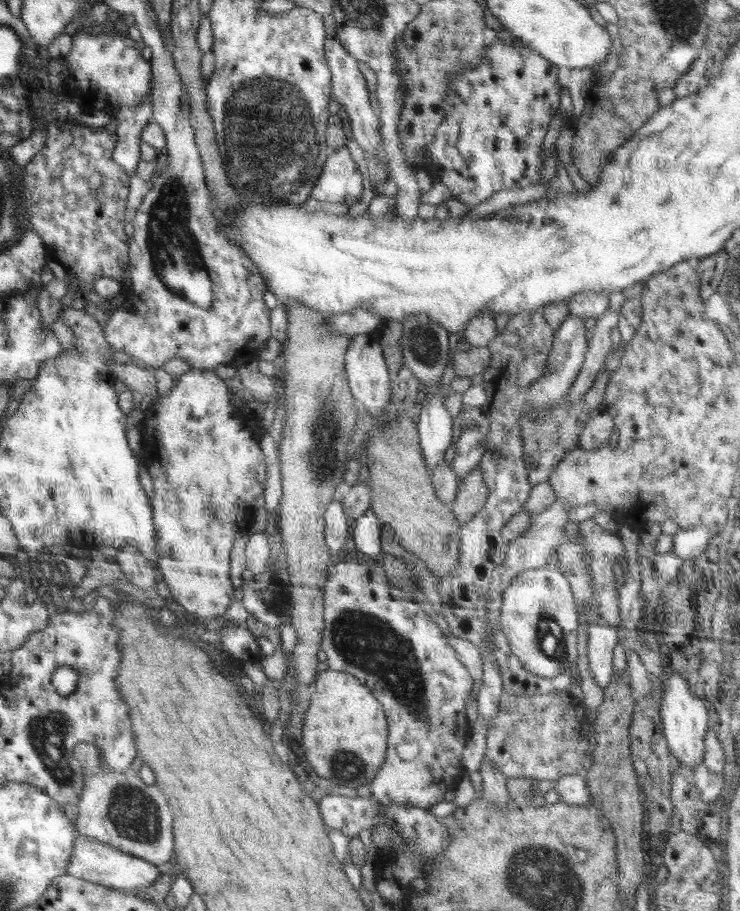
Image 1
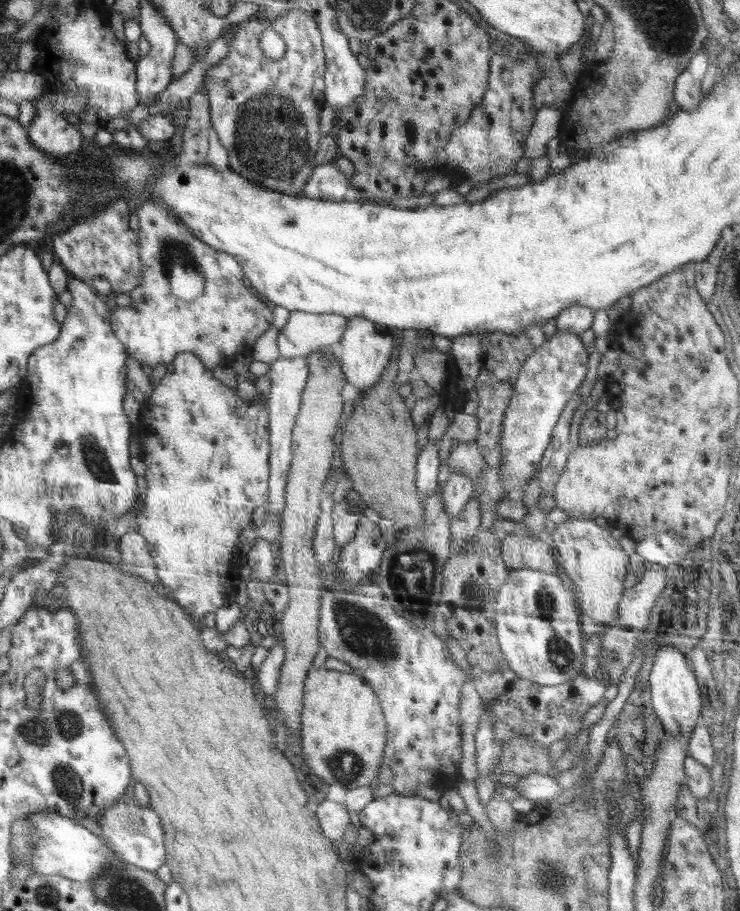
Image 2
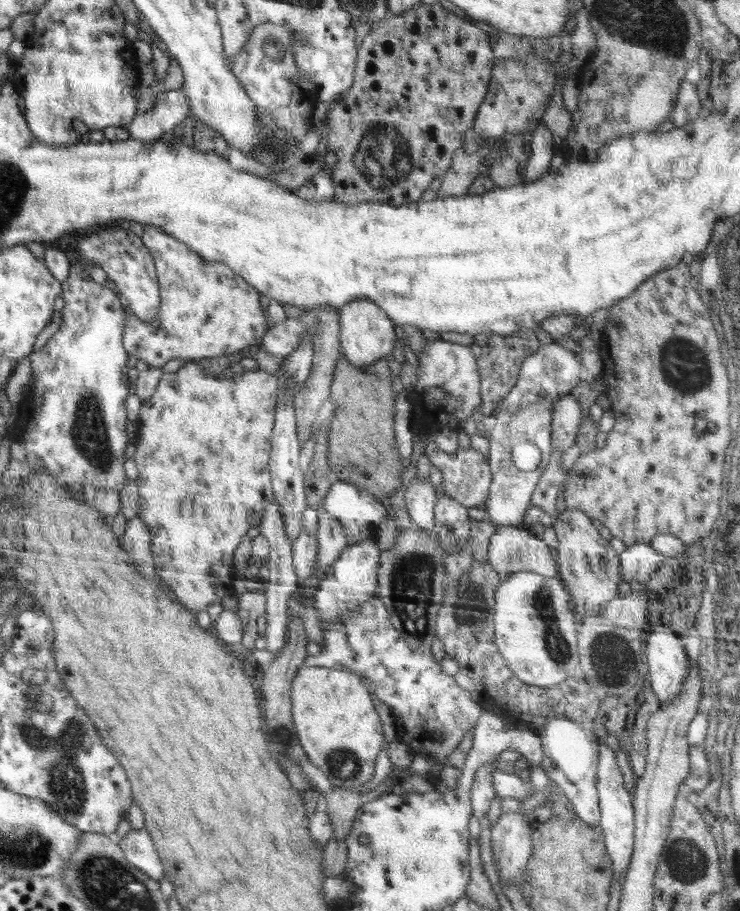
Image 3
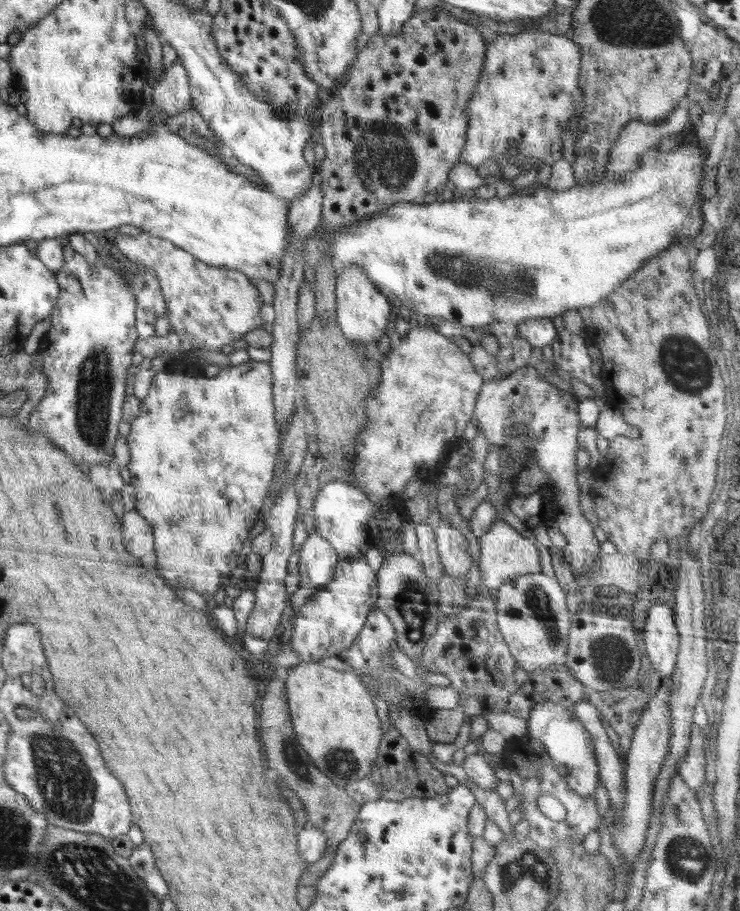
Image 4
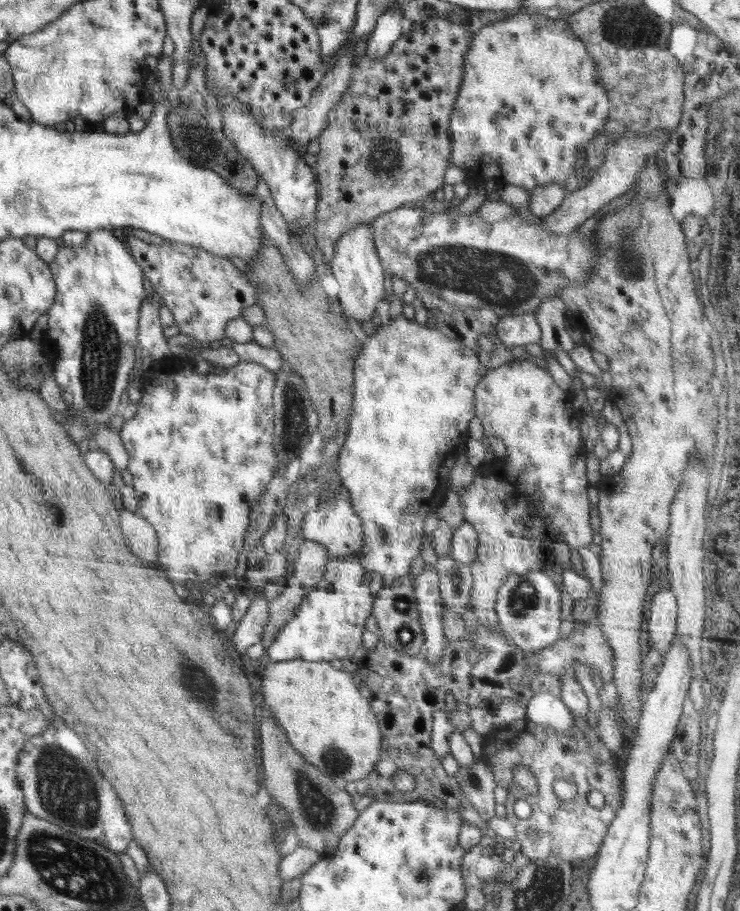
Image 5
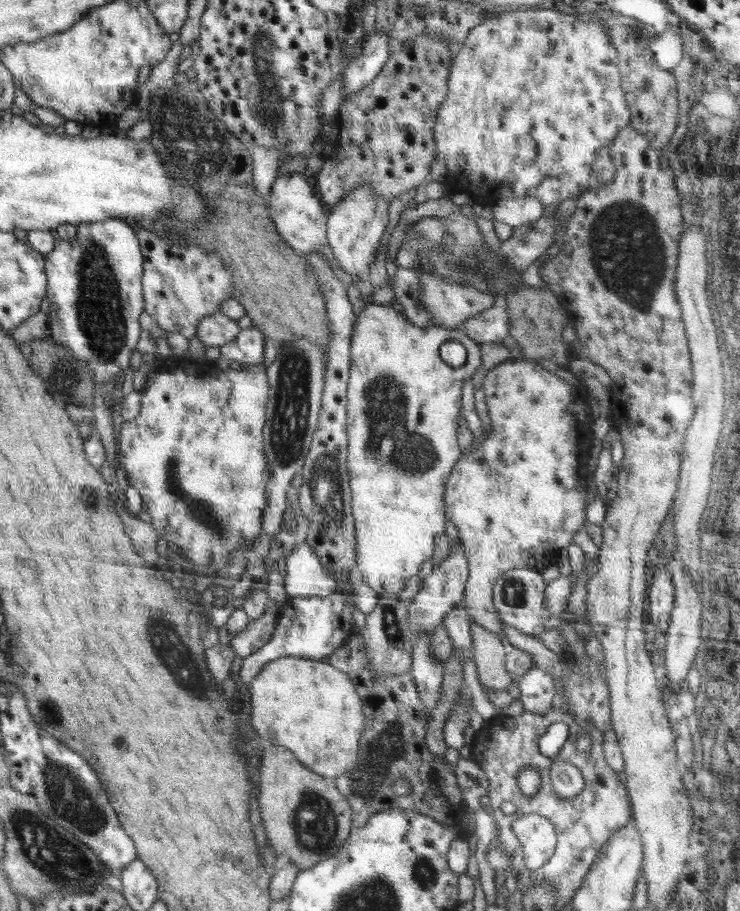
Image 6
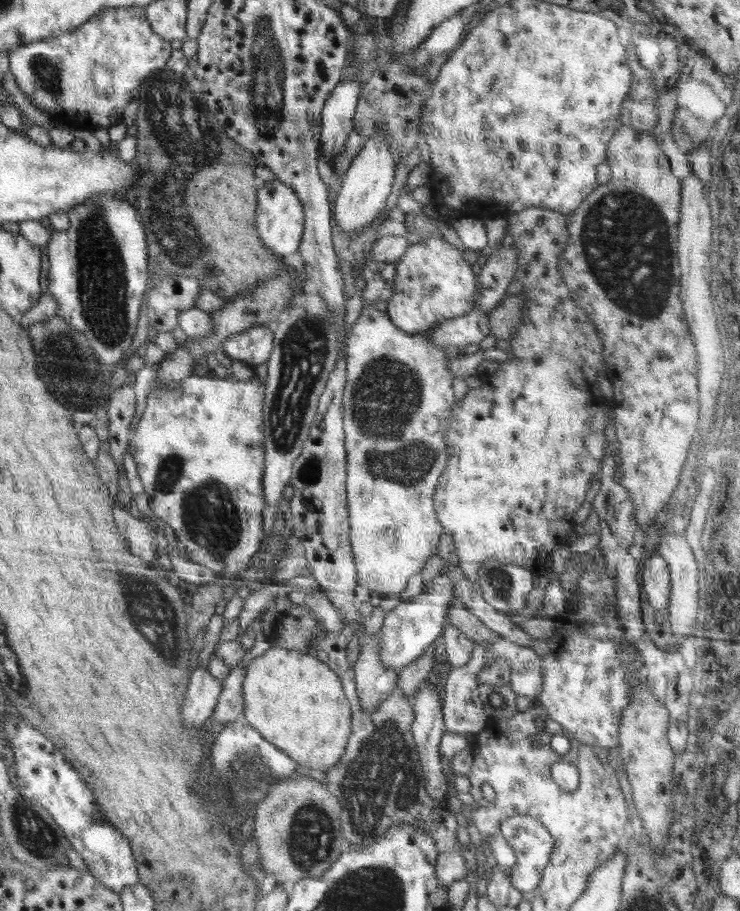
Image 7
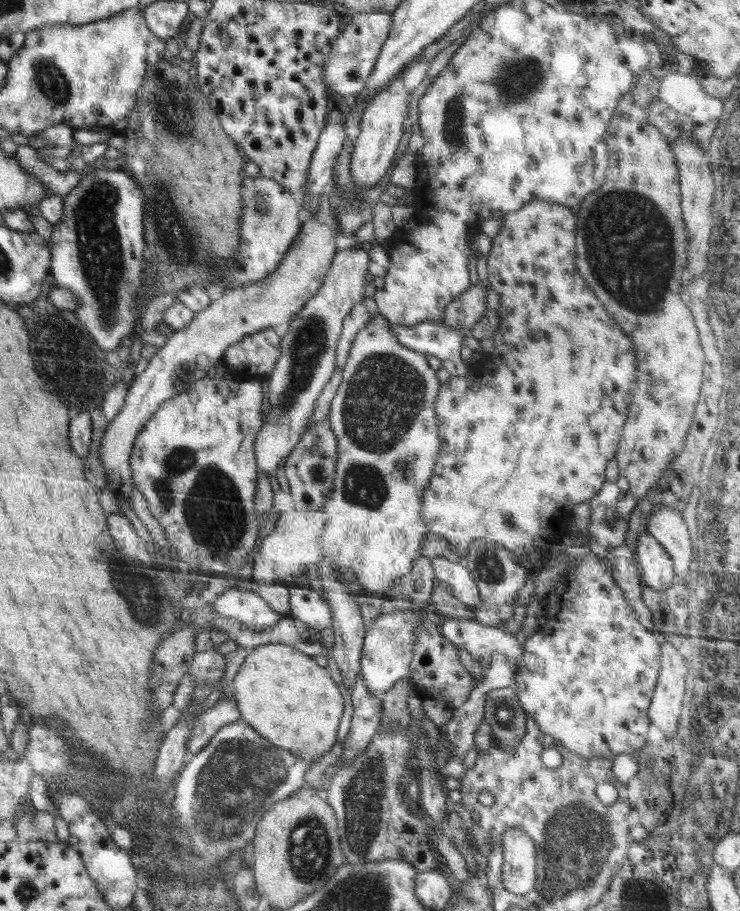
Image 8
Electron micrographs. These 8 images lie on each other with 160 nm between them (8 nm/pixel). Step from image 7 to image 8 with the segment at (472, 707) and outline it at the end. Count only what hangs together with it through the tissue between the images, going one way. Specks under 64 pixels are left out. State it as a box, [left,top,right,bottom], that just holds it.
[437,617,523,672]

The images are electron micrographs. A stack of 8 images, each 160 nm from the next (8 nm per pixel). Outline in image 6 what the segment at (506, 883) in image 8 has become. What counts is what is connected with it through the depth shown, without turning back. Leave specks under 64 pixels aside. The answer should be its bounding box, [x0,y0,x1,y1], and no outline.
[511,813,557,872]

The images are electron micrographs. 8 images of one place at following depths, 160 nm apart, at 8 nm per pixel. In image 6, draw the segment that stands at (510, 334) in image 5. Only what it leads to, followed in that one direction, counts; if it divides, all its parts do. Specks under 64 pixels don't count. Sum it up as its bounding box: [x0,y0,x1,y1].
[459,304,509,346]

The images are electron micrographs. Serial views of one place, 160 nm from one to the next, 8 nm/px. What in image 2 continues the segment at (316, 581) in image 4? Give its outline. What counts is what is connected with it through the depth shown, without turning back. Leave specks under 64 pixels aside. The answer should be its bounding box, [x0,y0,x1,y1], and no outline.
[332,500,364,549]

